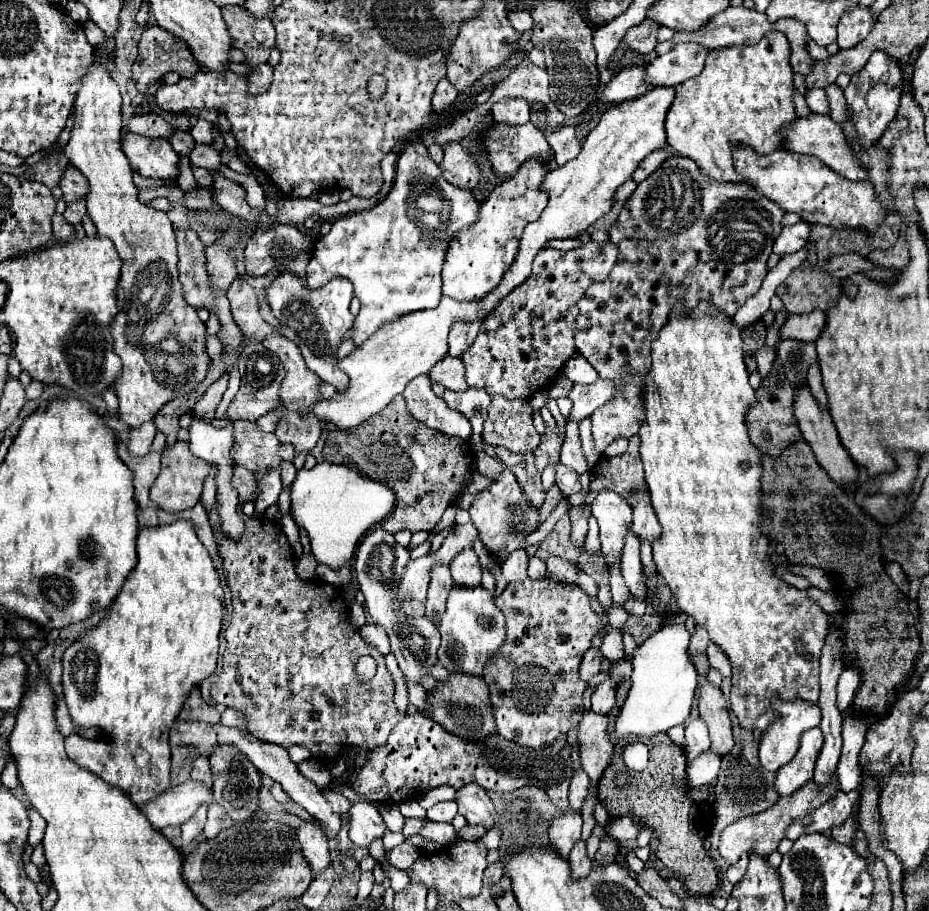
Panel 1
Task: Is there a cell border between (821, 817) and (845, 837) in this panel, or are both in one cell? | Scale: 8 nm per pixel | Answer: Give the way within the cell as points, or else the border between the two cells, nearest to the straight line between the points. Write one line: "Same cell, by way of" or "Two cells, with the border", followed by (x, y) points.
Two cells, with the border (829, 833), (833, 829), (836, 829), (837, 827), (842, 827), (852, 815), (856, 814)

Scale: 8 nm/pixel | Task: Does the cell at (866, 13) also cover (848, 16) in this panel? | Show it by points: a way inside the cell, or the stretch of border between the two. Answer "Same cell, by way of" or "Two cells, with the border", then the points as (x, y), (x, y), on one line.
Same cell, by way of (857, 15)

